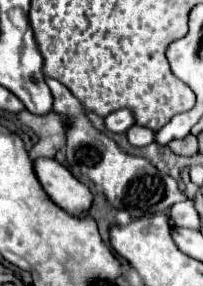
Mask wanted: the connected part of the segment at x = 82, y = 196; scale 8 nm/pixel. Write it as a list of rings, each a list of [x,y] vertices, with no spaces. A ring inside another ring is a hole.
[[[37,159],[35,171],[51,201],[57,203],[61,209],[71,215],[81,215],[91,209],[91,189],[79,179],[75,179],[67,167],[63,167],[55,159]]]

